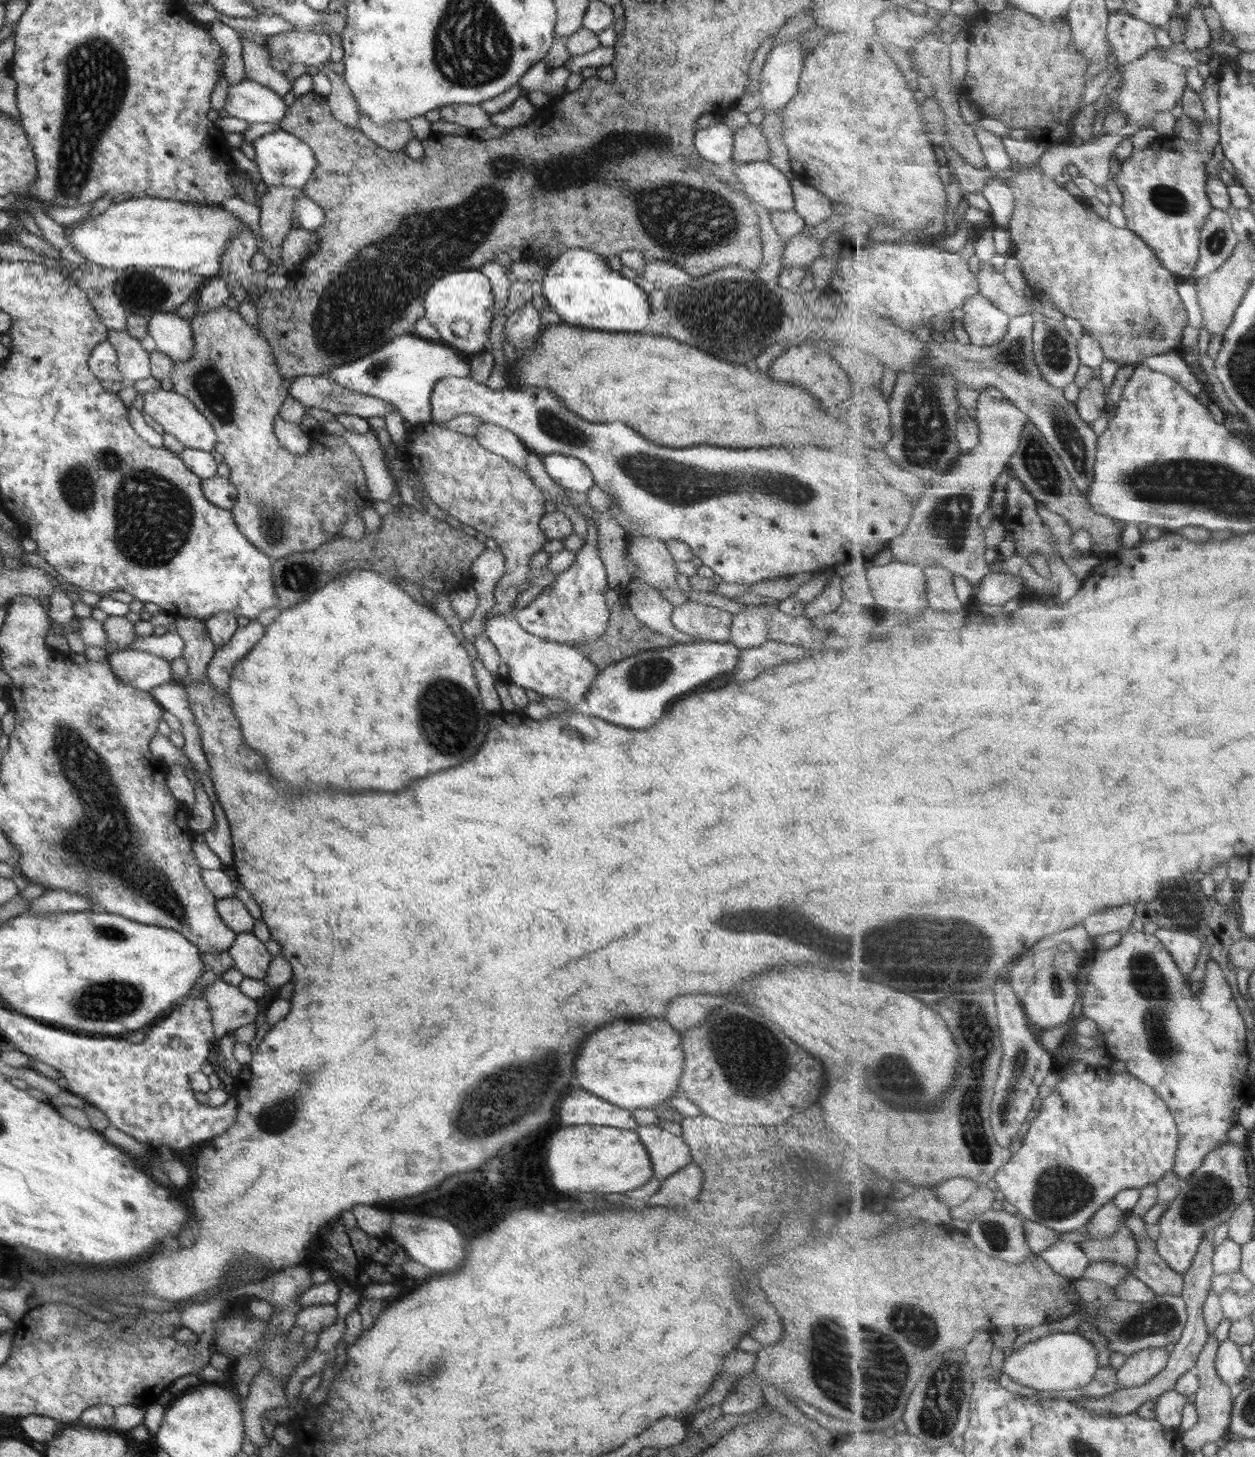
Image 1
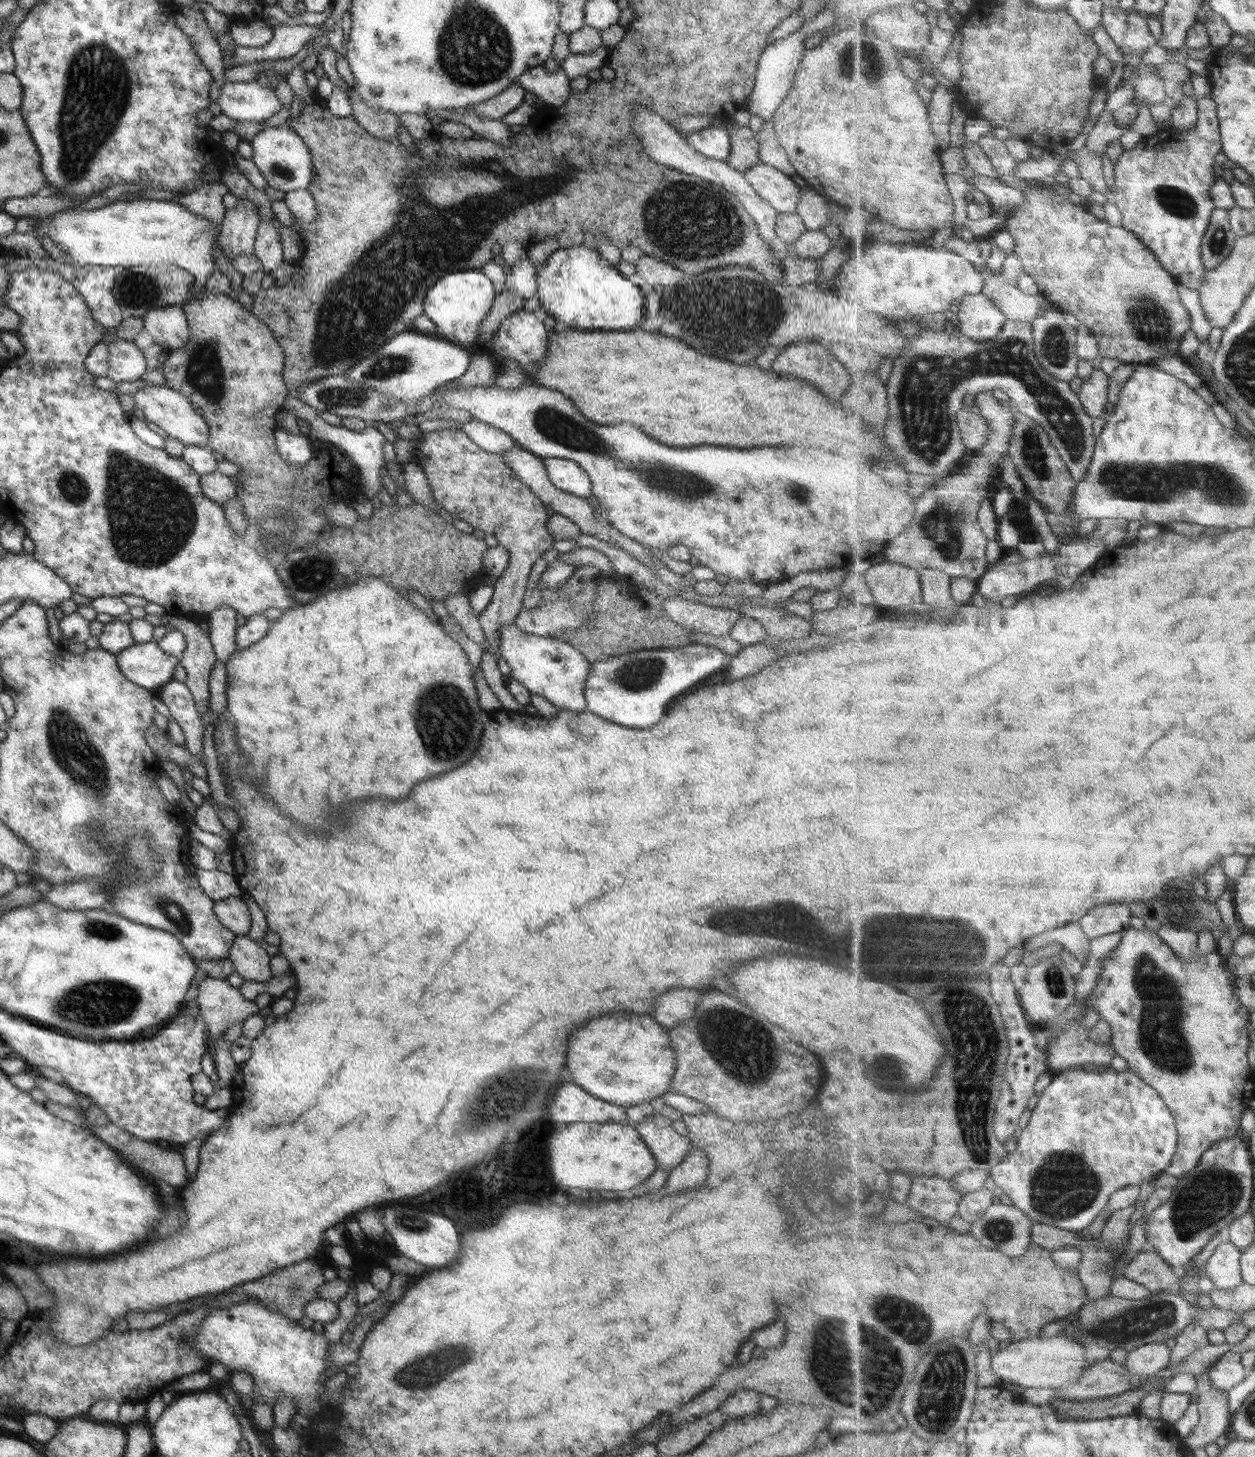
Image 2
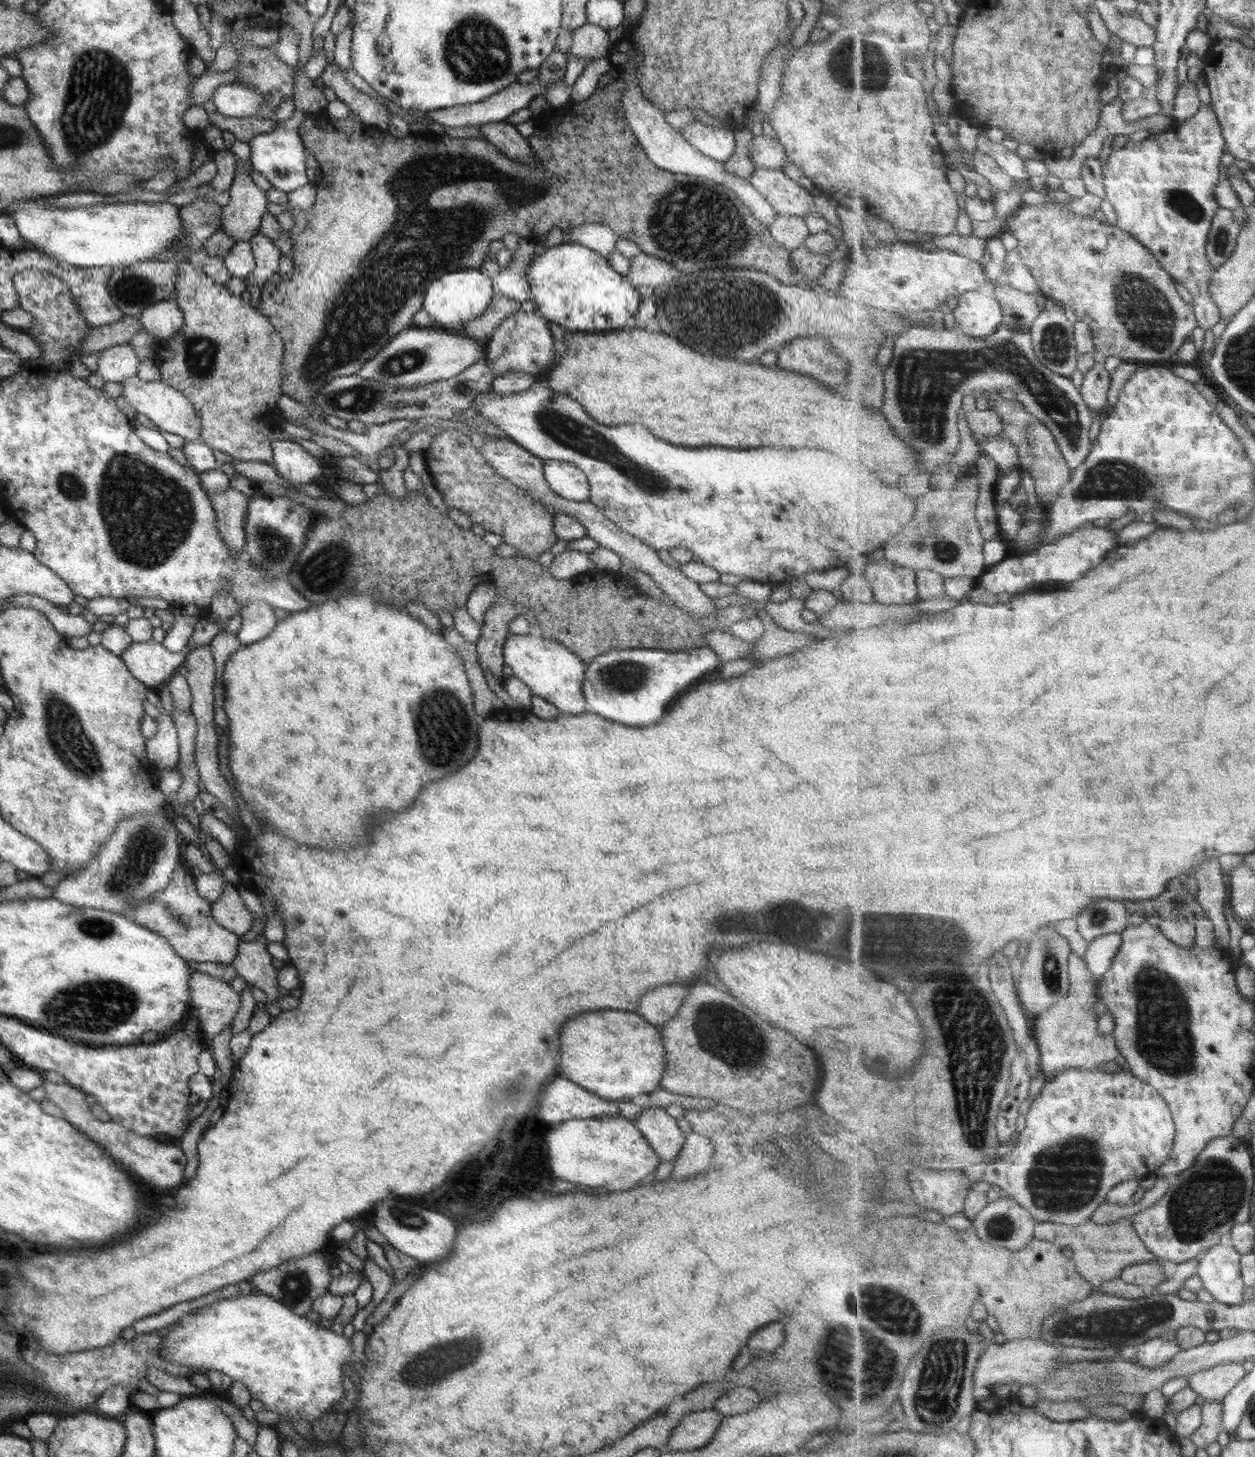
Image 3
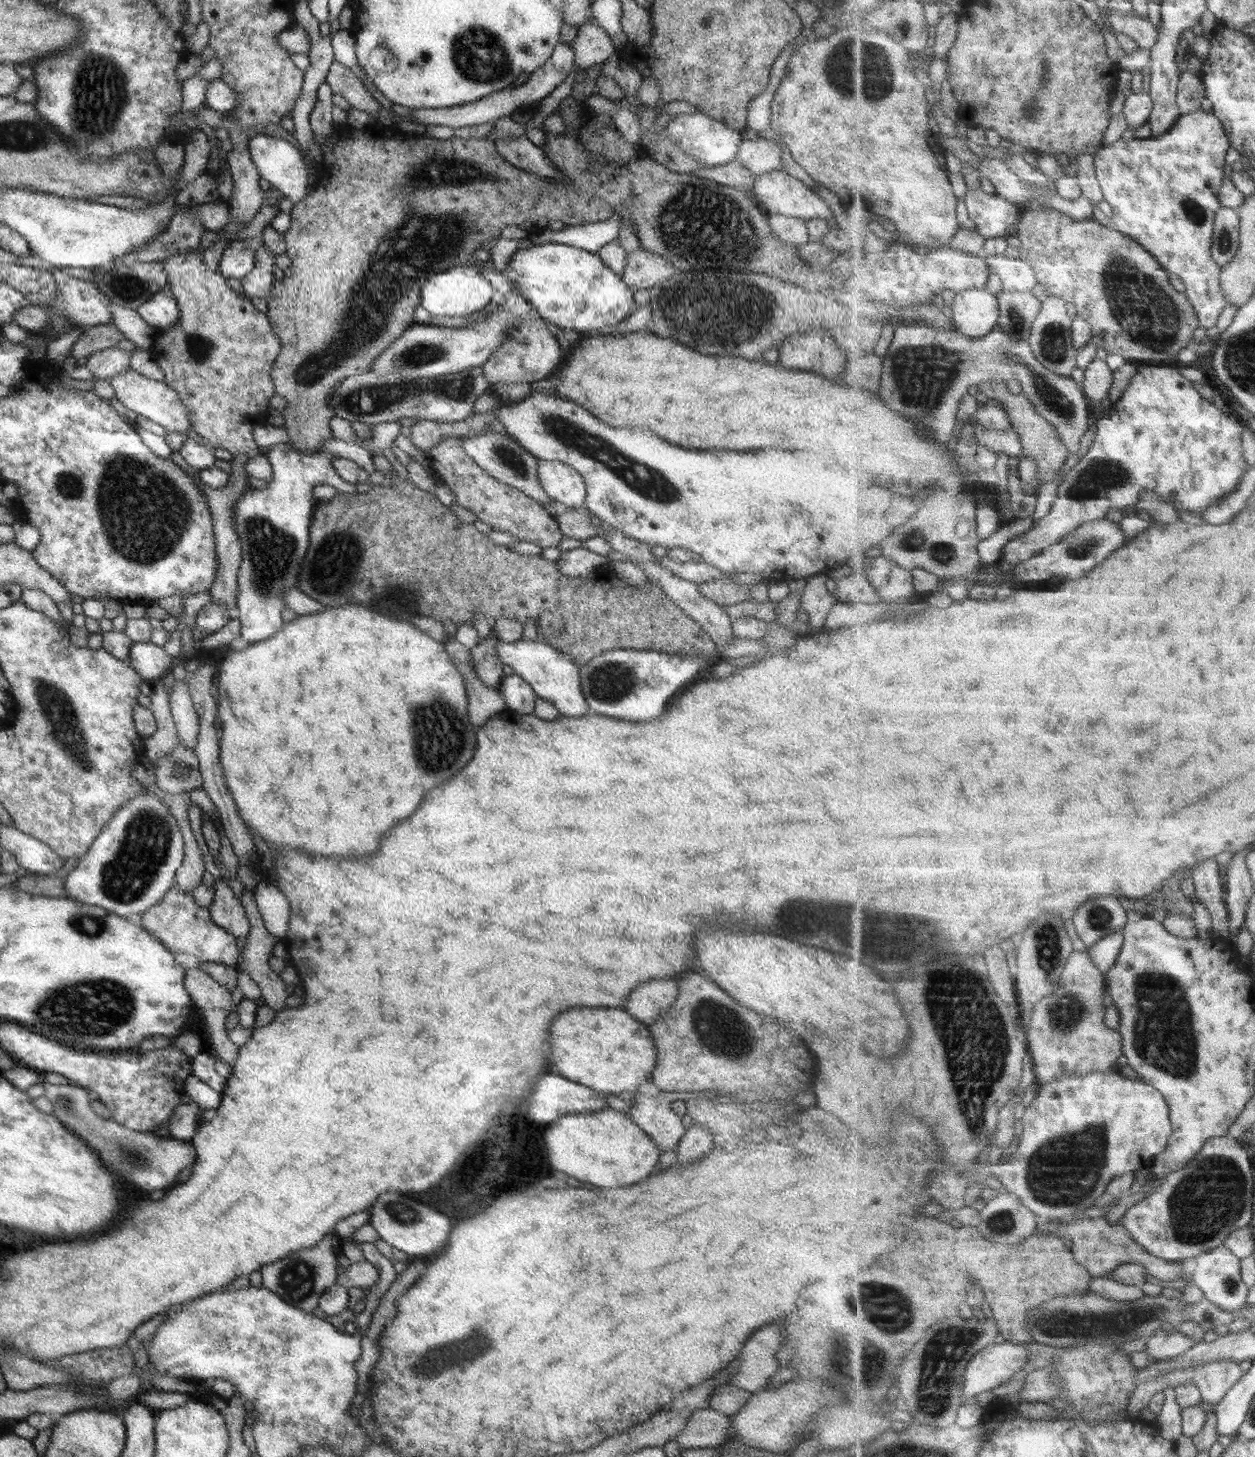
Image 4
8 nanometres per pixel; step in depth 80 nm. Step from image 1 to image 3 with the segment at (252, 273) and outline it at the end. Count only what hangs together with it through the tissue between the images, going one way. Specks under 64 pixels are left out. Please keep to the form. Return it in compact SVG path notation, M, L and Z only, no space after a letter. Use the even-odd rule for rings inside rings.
M236 156L234 177L229 188L229 201L221 207L222 216L220 218L220 228L225 234L233 238L235 242L248 242L248 240L258 232L260 220L263 213L266 211L265 204L267 199L264 192L256 188L251 177L247 174L248 168L251 168L250 162L239 159Z

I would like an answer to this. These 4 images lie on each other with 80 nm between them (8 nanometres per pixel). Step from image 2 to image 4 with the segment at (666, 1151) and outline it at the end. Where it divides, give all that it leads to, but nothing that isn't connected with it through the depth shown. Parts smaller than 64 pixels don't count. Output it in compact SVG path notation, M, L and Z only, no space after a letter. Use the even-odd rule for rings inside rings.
M659 1090L655 1095L639 1093L635 1100L630 1100L628 1117L651 1139L659 1153L675 1150L684 1135L681 1119L670 1107L677 1096Z

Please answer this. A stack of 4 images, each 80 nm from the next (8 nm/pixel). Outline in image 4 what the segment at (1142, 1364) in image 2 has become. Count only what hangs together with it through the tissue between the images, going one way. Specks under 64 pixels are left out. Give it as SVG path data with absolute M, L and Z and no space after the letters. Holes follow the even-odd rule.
M1177 1327L1172 1332L1158 1330L1145 1340L1146 1353L1152 1363L1181 1356L1181 1354L1189 1352L1196 1344L1196 1340L1182 1334Z

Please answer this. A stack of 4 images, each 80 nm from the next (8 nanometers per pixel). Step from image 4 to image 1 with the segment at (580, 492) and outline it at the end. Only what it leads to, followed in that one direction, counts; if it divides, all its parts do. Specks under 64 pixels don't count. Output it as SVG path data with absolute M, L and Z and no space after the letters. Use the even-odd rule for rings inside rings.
M551 454L541 458L545 472L557 486L586 493L594 485L594 478L587 466L573 458L563 454Z

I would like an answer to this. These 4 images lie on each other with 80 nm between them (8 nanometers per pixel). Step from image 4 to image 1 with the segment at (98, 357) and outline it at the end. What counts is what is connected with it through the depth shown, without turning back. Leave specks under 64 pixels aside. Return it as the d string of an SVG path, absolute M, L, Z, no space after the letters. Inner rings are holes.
M108 330L106 340L112 344L117 355L117 368L125 383L150 376L148 352L141 347L139 340L125 331Z

